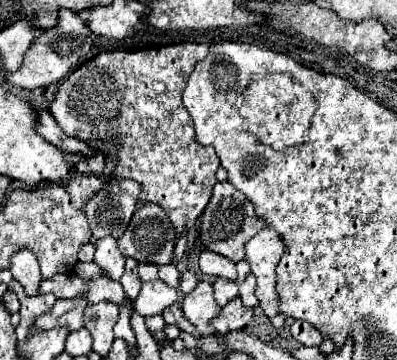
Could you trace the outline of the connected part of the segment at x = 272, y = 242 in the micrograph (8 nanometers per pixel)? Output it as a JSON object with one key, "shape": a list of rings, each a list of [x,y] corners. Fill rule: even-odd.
{"shape":[[[265,227],[245,245],[245,259],[251,265],[251,273],[257,277],[257,299],[263,313],[271,319],[277,315],[277,291],[275,291],[275,267],[283,255],[283,241],[275,229]]]}

